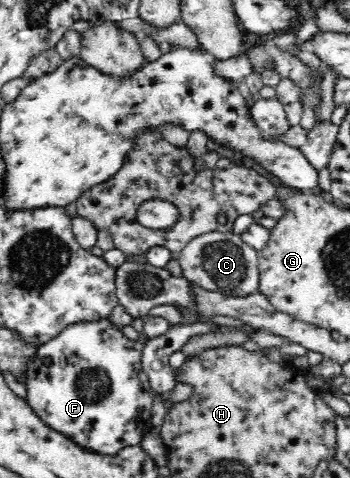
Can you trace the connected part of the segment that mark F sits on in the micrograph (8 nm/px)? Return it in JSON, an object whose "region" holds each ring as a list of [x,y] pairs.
{"region":[[[110,316],[104,317],[104,319],[82,319],[76,321],[76,323],[70,323],[66,329],[63,329],[58,335],[55,335],[52,339],[45,341],[41,345],[40,356],[41,361],[36,363],[37,365],[33,370],[33,375],[29,379],[29,385],[26,385],[26,400],[34,408],[34,411],[37,411],[38,415],[41,415],[42,419],[46,420],[46,423],[49,423],[52,427],[56,427],[58,431],[65,432],[66,435],[72,435],[74,440],[77,440],[78,443],[85,444],[86,447],[97,448],[98,451],[112,455],[112,453],[118,453],[122,447],[142,441],[144,434],[153,429],[153,411],[151,407],[156,391],[150,385],[149,377],[143,365],[143,344],[138,339],[126,337],[120,326],[114,323]]]}

